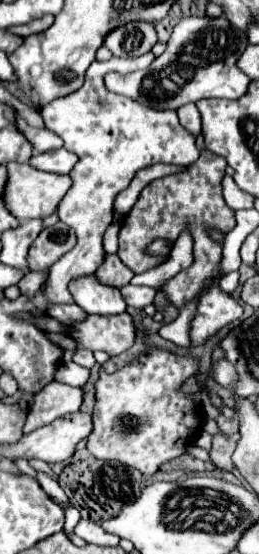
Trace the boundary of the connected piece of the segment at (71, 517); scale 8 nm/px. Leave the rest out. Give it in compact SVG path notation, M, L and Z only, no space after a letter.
M63 507L65 509L65 523L63 527L63 531L66 534L72 533L74 531L75 525L79 523L79 519L81 519L81 515L79 515L79 511L75 509L75 507Z

